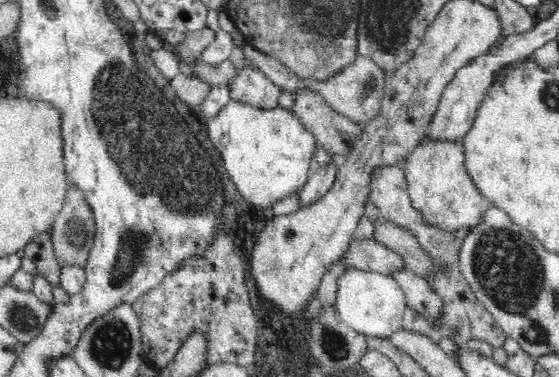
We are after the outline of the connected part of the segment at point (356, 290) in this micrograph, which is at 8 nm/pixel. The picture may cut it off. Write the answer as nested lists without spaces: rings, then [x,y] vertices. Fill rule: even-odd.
[[[354,267],[339,277],[337,287],[335,310],[346,328],[357,330],[369,337],[387,338],[392,331],[401,327],[408,306],[407,294],[393,276]]]

